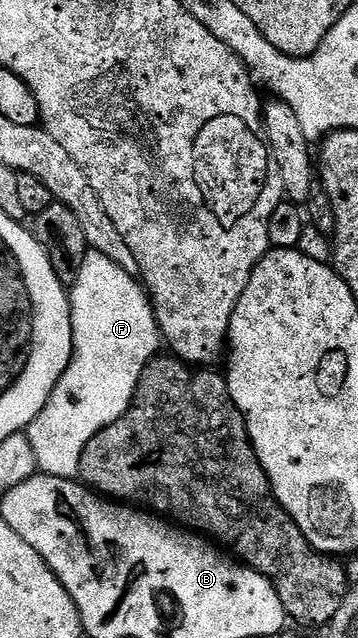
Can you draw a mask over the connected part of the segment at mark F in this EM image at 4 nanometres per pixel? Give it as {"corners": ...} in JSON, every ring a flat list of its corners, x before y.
{"corners":[[88,251,82,262,82,270,78,270,76,283,71,285,70,299,72,360,66,366,62,378,58,378,58,386,54,386,46,406,26,429,30,446,34,448,37,469,43,475,61,476,64,480,79,477,80,455,90,438,126,414,134,398,138,378,142,378,142,370,146,370,146,366,162,348,160,327,156,325,152,302,148,299,143,283,137,277,126,274,118,262,110,262,106,254]]}

